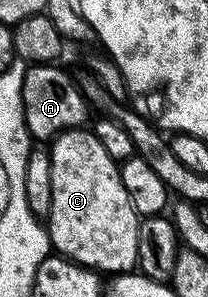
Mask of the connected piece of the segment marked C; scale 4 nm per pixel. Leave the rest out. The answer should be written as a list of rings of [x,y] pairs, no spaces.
[[[91,128],[67,129],[59,133],[50,142],[50,211],[46,218],[46,228],[51,241],[51,248],[61,257],[95,269],[104,275],[131,273],[137,268],[138,259],[138,227],[141,218],[136,216],[130,203],[130,195],[126,195],[126,187],[122,187],[119,164],[110,155],[106,155],[106,147],[98,143],[95,132]]]

